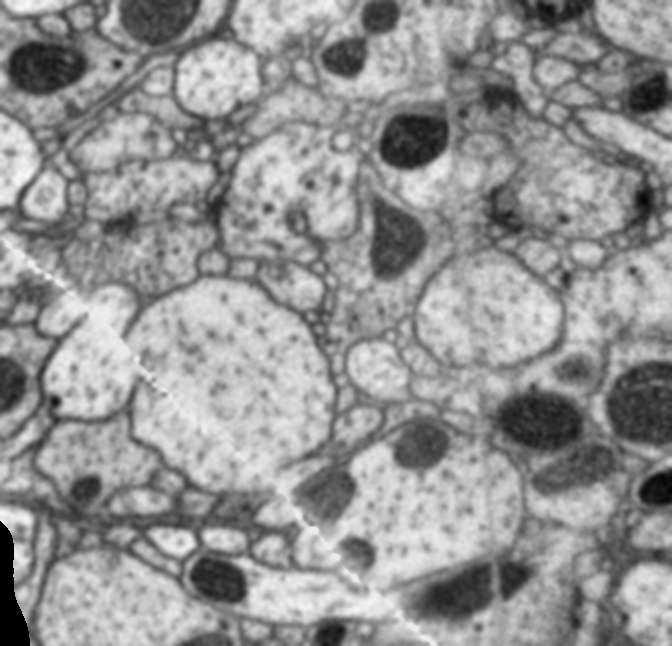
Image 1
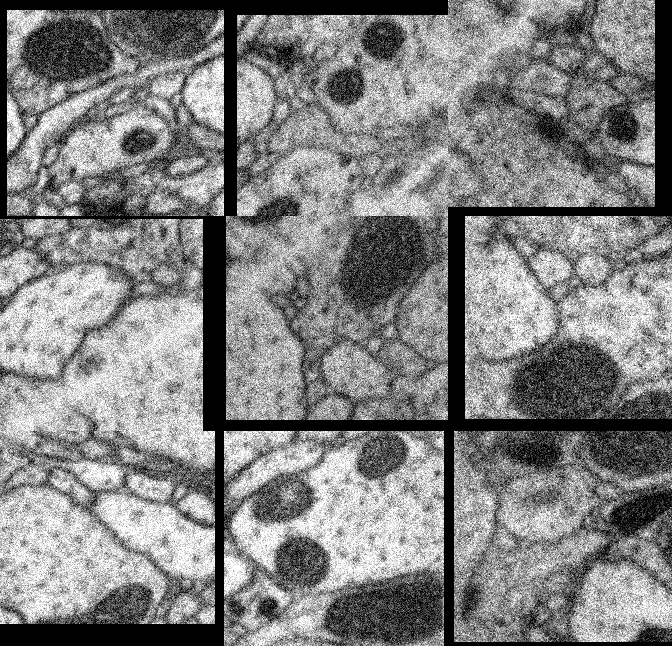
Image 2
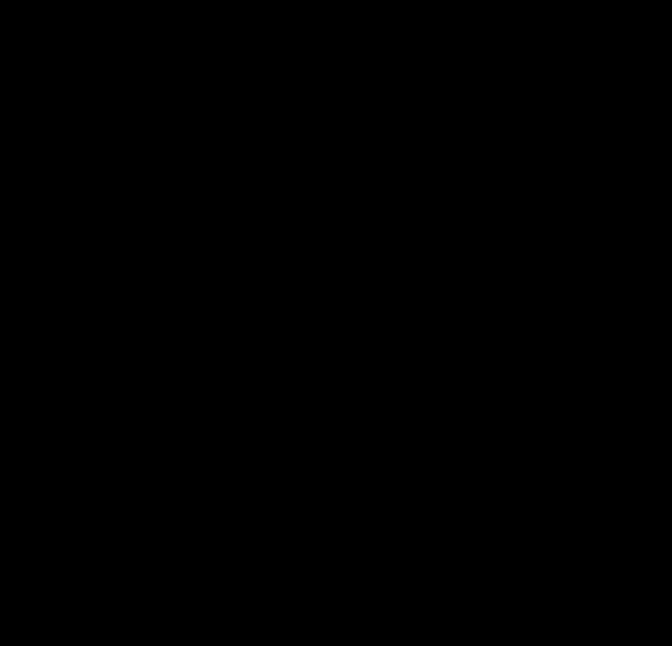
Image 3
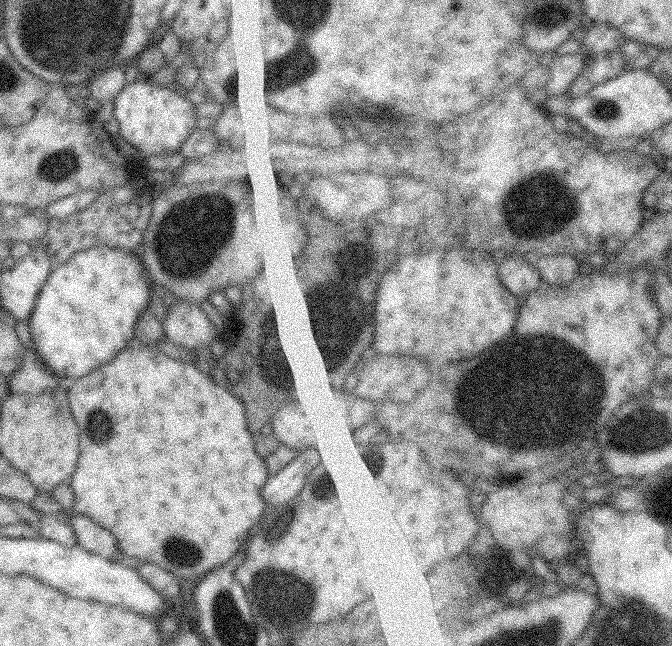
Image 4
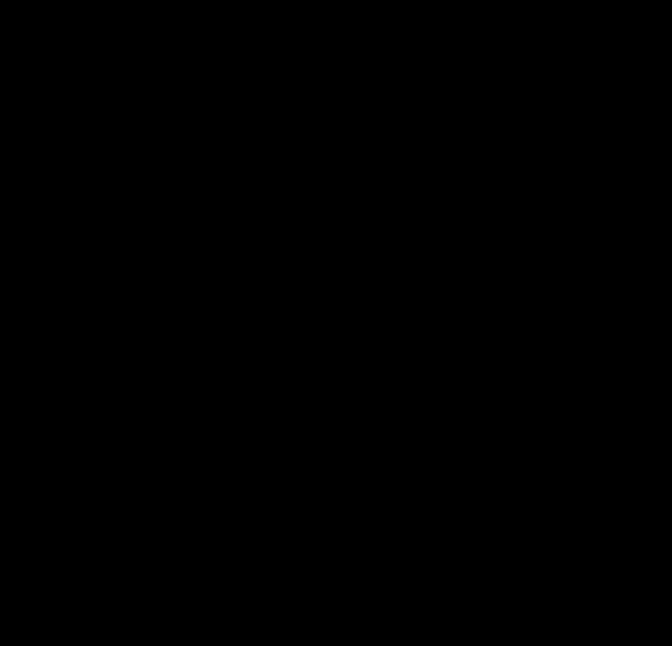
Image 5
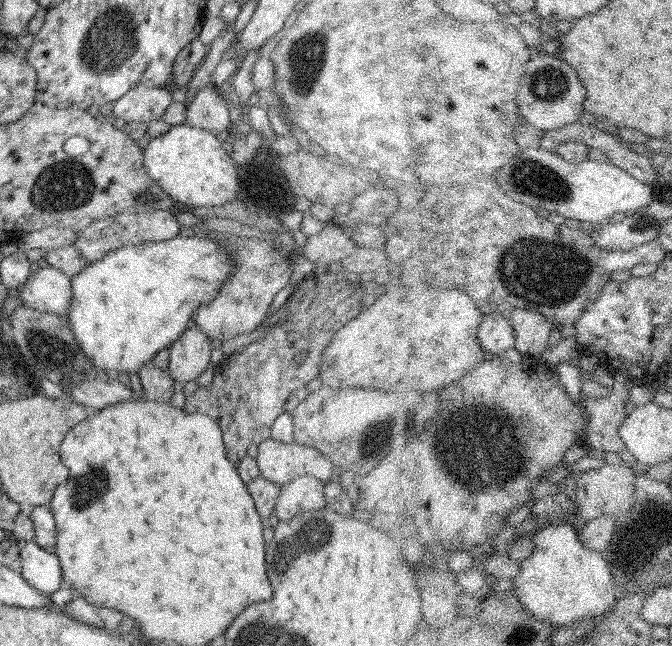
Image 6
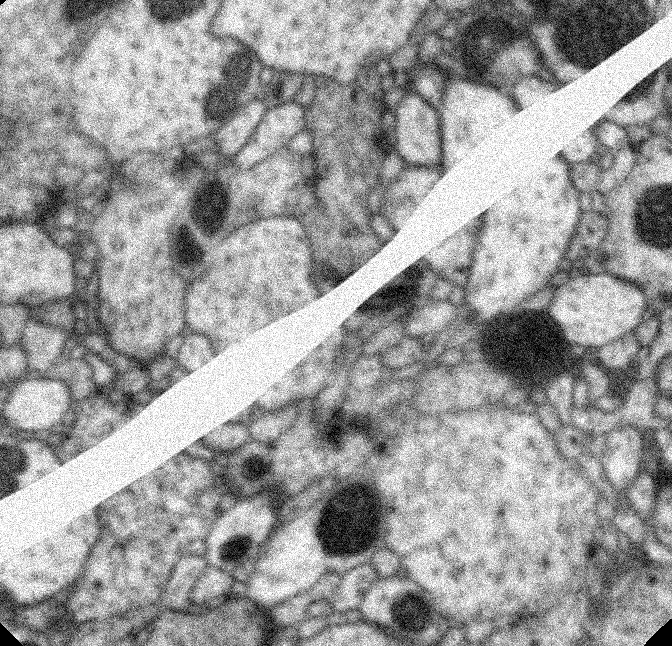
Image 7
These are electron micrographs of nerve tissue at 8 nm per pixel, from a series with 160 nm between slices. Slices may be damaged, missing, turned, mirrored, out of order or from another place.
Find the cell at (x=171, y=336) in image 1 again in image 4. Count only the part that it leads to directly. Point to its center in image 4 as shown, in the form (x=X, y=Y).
(x=170, y=467)

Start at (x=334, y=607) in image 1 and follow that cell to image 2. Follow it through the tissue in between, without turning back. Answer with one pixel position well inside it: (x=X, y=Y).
(x=188, y=551)

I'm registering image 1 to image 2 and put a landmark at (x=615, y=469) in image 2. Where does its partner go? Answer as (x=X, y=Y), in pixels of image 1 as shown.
(x=641, y=447)

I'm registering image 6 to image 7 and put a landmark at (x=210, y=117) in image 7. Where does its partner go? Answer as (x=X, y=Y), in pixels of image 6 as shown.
(x=323, y=539)

